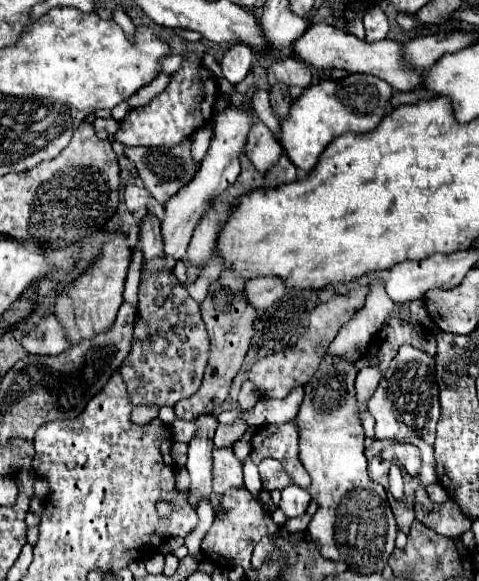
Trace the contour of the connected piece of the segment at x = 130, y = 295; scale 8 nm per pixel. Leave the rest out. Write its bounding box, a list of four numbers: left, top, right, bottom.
[125,241,141,305]

